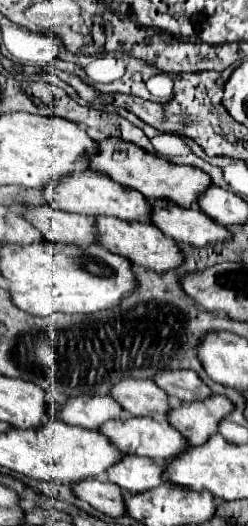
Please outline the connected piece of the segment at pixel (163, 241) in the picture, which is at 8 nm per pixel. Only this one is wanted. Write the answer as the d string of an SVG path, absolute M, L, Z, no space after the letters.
M96 216L96 228L100 232L100 244L106 246L110 252L128 258L132 264L142 266L144 270L152 270L164 274L168 270L178 270L186 258L184 252L178 248L176 240L162 234L160 228L154 224L144 224L144 220L120 220L114 216Z

